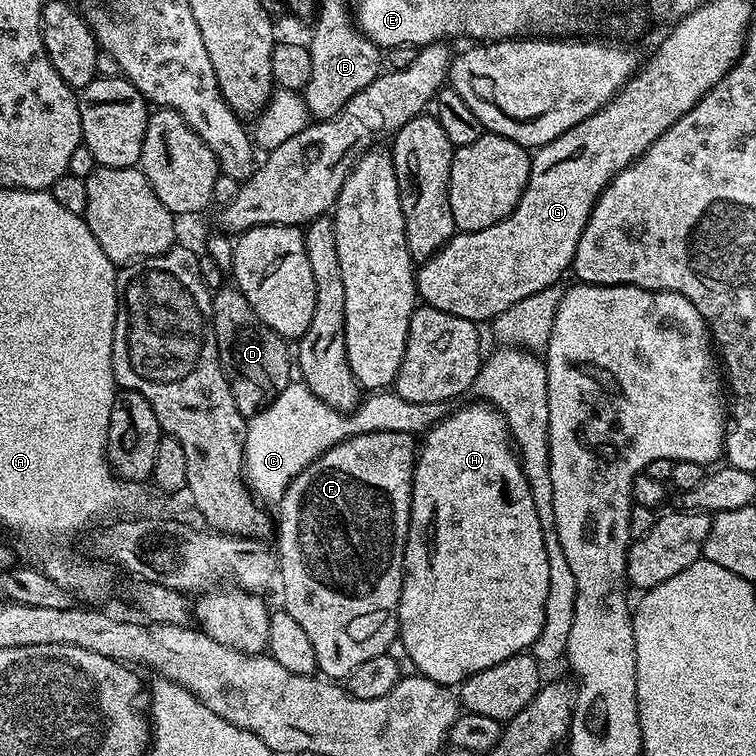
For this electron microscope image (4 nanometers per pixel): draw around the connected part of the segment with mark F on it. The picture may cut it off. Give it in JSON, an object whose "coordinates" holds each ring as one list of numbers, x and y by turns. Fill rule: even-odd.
{"coordinates":[[364,433,361,436,350,437,348,440,338,442,332,449,308,466,290,482,284,496,278,501,280,507,280,550,278,549,278,585,284,591,282,608,289,612,306,630,310,643,314,646,316,667,321,677,333,682,347,681,348,676,362,662,369,658,383,656,388,648,398,640,400,631,400,595,404,581,404,547,410,526,410,506,412,505,412,479,416,469,417,441,410,433]]}

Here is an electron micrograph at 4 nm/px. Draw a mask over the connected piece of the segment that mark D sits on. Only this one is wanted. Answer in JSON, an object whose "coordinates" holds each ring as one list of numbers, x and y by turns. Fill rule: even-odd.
{"coordinates":[[235,286,220,288,213,295,212,325,234,402,245,418,254,417,293,383,294,361,288,353,289,341,254,314,254,306]]}

